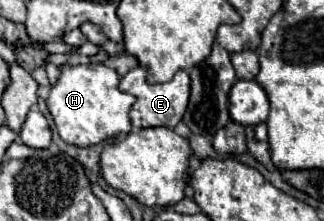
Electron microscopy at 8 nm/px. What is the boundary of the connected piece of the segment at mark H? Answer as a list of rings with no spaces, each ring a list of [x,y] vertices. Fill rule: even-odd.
[[[85,63],[61,67],[61,77],[47,97],[47,107],[53,115],[59,137],[65,143],[75,147],[91,147],[131,131],[133,125],[129,119],[129,109],[133,107],[133,101],[133,95],[119,89],[119,75],[113,69],[101,63]]]

